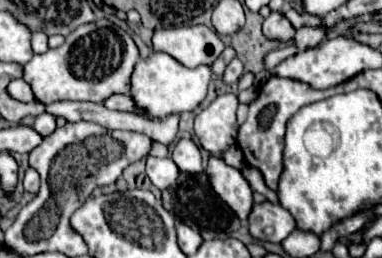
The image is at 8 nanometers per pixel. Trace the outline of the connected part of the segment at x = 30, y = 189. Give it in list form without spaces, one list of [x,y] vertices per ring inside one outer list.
[[[27,169],[25,171],[25,179],[23,179],[23,187],[27,193],[37,193],[39,191],[39,175],[35,169]]]

